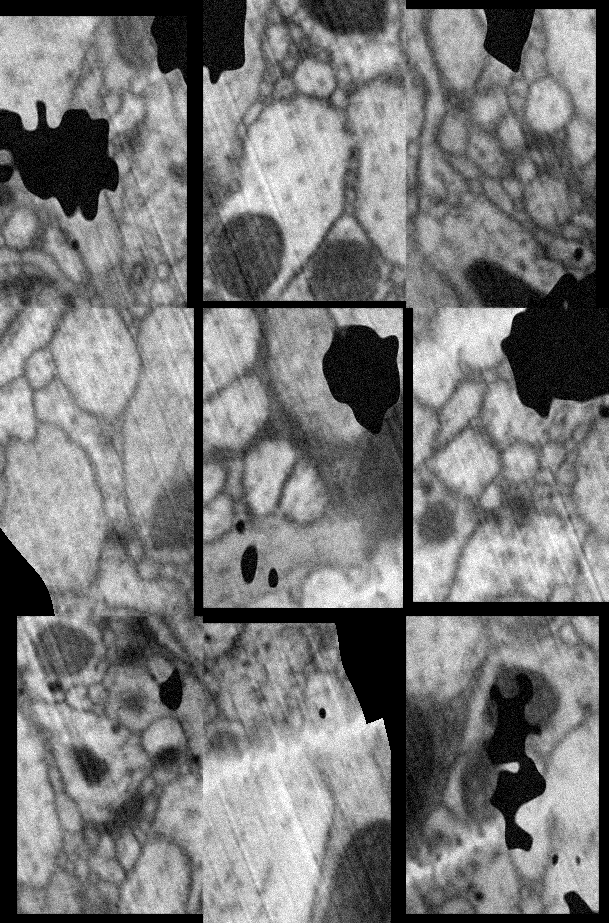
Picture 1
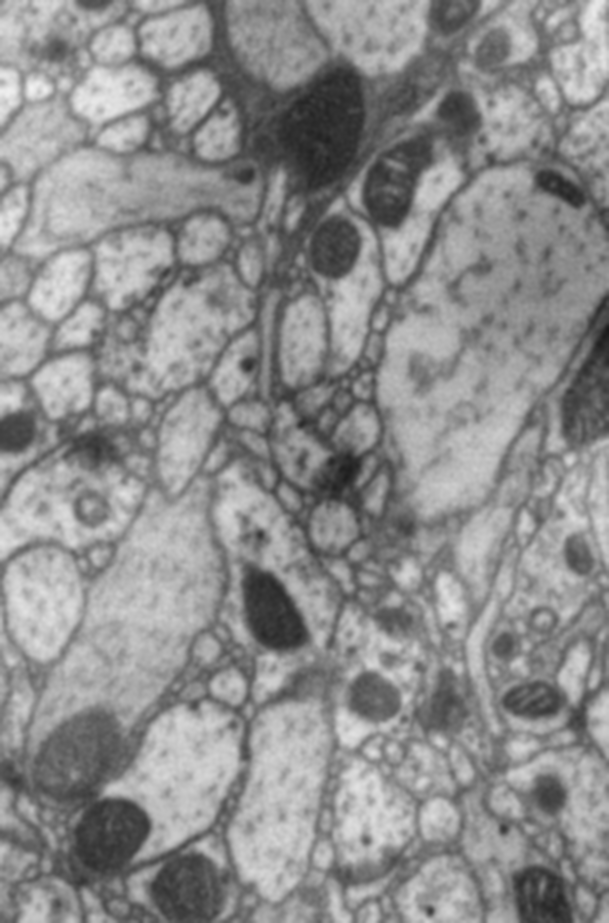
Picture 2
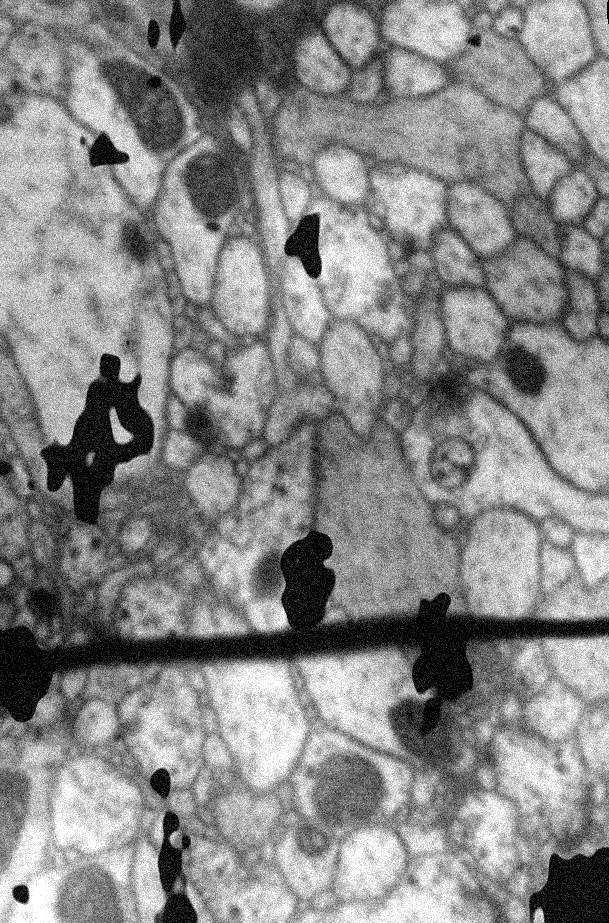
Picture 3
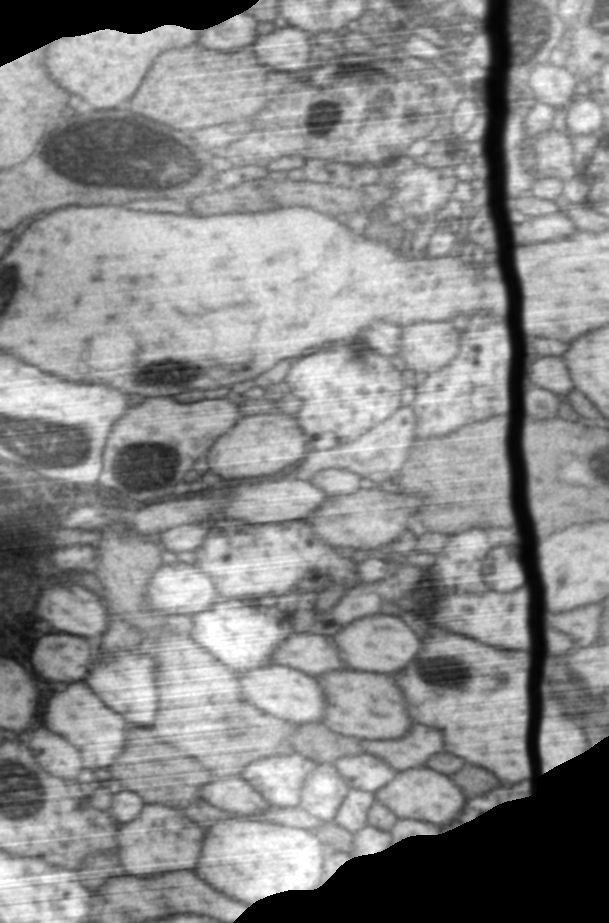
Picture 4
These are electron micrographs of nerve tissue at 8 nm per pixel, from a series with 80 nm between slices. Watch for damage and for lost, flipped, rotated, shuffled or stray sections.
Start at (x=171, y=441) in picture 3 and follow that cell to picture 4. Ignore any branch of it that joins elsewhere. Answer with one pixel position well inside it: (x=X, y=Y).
(x=384, y=338)

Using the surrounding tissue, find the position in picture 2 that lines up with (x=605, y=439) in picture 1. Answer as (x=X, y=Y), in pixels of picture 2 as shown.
(x=193, y=417)

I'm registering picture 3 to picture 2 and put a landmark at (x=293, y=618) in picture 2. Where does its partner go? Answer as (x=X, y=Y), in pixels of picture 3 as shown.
(x=250, y=576)

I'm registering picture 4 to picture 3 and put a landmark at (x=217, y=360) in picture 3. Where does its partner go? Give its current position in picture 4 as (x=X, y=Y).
(x=308, y=399)

